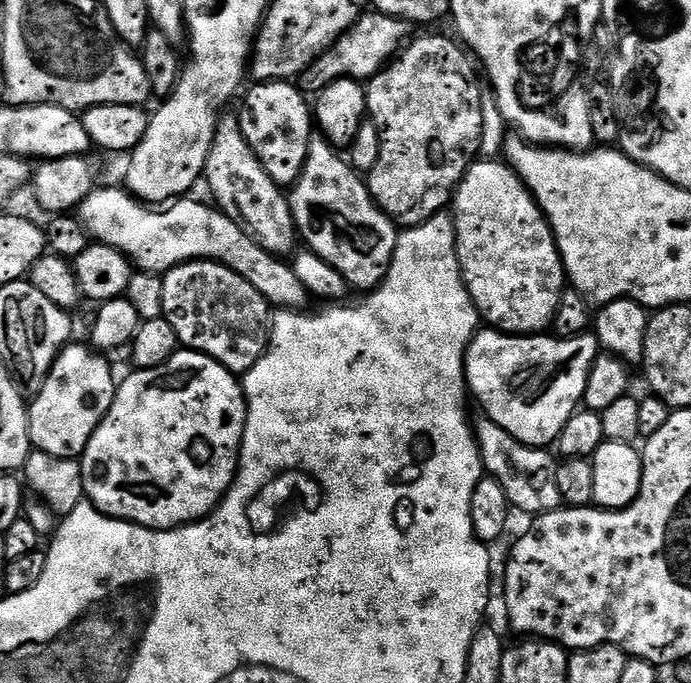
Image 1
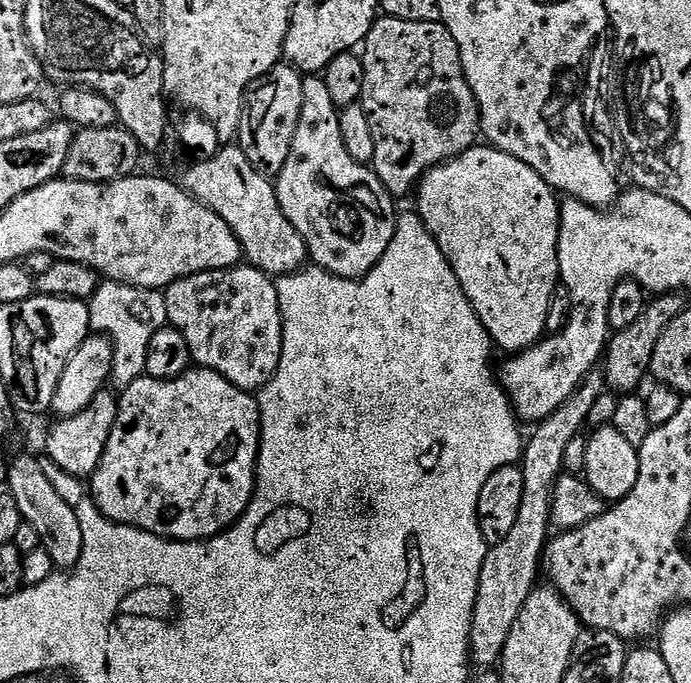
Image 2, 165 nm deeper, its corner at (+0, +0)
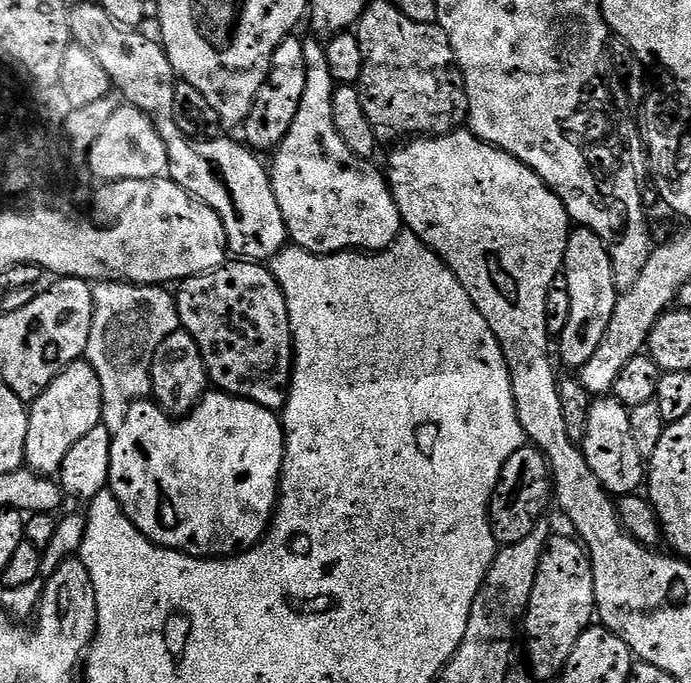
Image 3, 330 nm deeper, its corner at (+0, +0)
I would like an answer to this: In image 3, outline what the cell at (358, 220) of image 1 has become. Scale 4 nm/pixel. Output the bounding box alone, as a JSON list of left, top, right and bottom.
[270,39,402,256]

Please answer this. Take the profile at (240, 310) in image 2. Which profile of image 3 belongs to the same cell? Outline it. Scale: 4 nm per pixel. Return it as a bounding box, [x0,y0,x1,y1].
[175,262,292,413]

